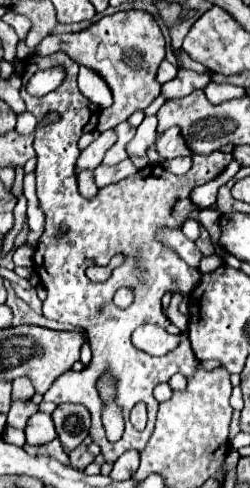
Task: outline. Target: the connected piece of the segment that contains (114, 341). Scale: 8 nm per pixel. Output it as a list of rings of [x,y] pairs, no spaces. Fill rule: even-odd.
[[[53,53],[47,57],[31,55],[27,63],[33,63],[37,69],[63,65],[67,69],[67,79],[55,91],[33,97],[25,89],[21,89],[21,97],[27,105],[27,111],[37,117],[35,127],[35,151],[37,151],[37,197],[39,207],[45,213],[45,231],[33,255],[33,269],[39,275],[41,283],[47,289],[47,299],[43,301],[43,315],[47,319],[55,319],[61,323],[69,323],[81,327],[89,335],[93,359],[83,371],[67,371],[65,375],[57,377],[49,391],[43,395],[43,401],[53,403],[81,403],[91,413],[91,429],[89,437],[93,443],[101,447],[101,453],[107,463],[115,463],[129,449],[145,449],[153,429],[155,429],[155,415],[159,401],[153,397],[153,389],[169,381],[175,373],[183,373],[189,377],[193,369],[197,369],[198,360],[191,348],[190,342],[179,344],[175,351],[165,356],[155,357],[139,351],[131,343],[131,333],[145,325],[155,323],[159,327],[169,327],[169,319],[161,309],[161,297],[165,291],[179,291],[189,295],[199,281],[199,271],[191,269],[181,261],[171,249],[163,247],[155,241],[155,231],[161,225],[167,227],[181,227],[187,217],[193,217],[209,227],[209,235],[215,243],[219,257],[225,253],[217,239],[219,239],[219,211],[215,209],[197,209],[189,193],[211,179],[215,179],[231,161],[231,153],[215,151],[213,155],[193,155],[193,165],[185,175],[173,175],[165,171],[161,165],[147,165],[145,169],[137,171],[133,177],[127,177],[121,183],[109,185],[97,193],[95,199],[87,201],[77,191],[77,177],[75,177],[75,159],[79,157],[77,141],[83,133],[89,133],[97,127],[99,107],[93,105],[77,87],[77,69],[79,65],[67,53]],[[49,111],[59,113],[59,121],[45,123],[45,115]],[[65,225],[67,233],[59,235],[59,227]],[[115,253],[125,253],[127,259],[121,267],[113,269],[111,277],[105,283],[91,283],[85,277],[85,269],[91,265],[109,265]],[[119,287],[133,287],[135,301],[127,309],[119,309],[113,303],[113,295]],[[101,373],[109,373],[115,379],[115,403],[123,413],[125,419],[125,433],[117,443],[109,443],[105,437],[105,427],[101,421],[101,405],[97,405],[97,379]],[[145,401],[149,411],[149,421],[145,431],[135,431],[129,423],[129,411],[135,403]]]

